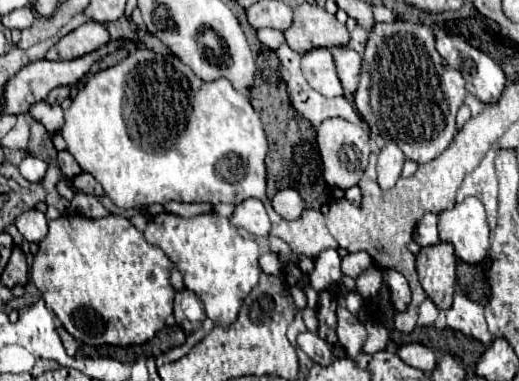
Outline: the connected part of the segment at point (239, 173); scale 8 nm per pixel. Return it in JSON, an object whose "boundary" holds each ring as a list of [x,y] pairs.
{"boundary":[[[137,47],[115,67],[89,77],[87,85],[65,111],[61,135],[67,143],[67,151],[81,169],[93,175],[103,185],[107,197],[121,209],[141,209],[143,205],[147,207],[153,203],[165,205],[167,201],[239,205],[241,201],[255,197],[261,199],[267,210],[272,223],[271,235],[287,241],[296,253],[315,257],[325,249],[339,249],[327,229],[327,219],[319,209],[305,209],[297,221],[287,223],[272,208],[266,196],[268,139],[260,112],[250,102],[250,91],[235,91],[225,79],[205,83],[173,55],[159,55],[145,47]]]}

